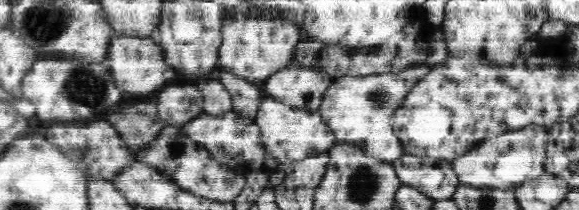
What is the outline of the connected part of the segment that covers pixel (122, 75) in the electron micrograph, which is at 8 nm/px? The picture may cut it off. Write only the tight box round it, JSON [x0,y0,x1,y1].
[105,34,167,95]

